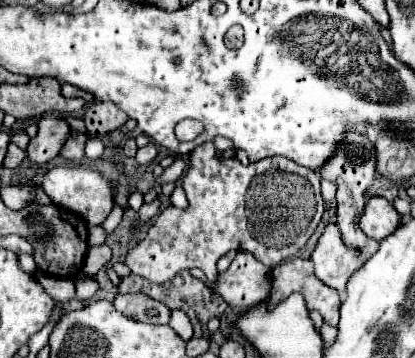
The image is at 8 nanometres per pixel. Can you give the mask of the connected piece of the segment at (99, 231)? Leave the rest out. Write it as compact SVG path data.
M92 226L88 228L88 245L99 246L106 242L107 234L102 226Z

